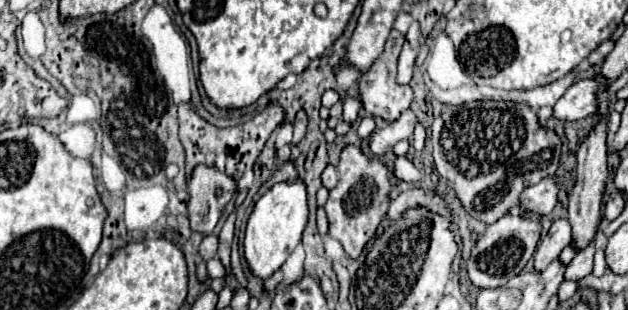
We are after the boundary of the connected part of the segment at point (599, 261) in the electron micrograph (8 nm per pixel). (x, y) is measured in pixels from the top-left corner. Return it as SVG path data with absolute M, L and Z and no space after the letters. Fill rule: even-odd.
M597 249L593 257L593 271L592 274L596 277L601 277L607 270L607 264L605 260L605 253L602 249Z

